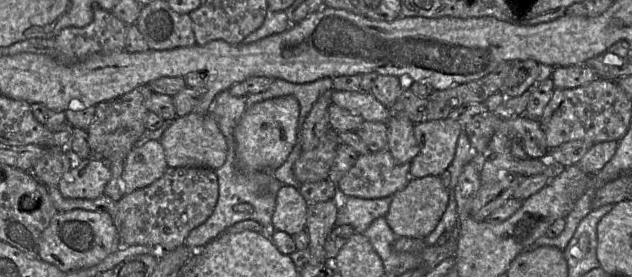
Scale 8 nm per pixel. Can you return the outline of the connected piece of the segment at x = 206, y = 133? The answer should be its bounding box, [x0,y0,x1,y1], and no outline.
[159,112,226,170]

